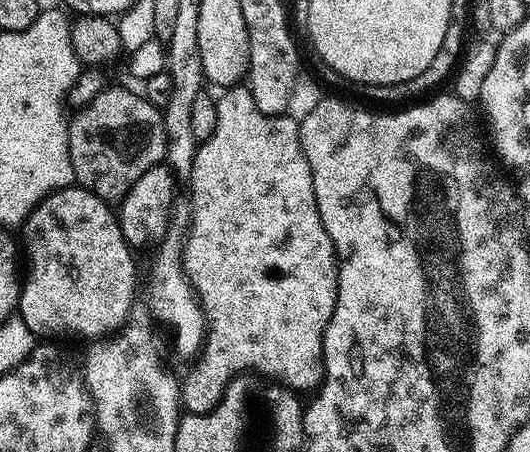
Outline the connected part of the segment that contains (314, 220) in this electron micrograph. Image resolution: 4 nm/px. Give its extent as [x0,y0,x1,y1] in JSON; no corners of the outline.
[183,85,339,393]

